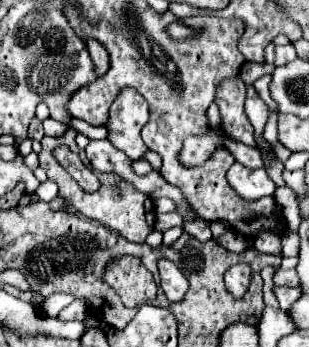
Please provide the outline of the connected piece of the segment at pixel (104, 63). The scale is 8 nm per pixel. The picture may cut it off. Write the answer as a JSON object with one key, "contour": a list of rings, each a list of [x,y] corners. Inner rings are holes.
{"contour":[[[87,39],[87,47],[91,53],[91,59],[97,69],[97,77],[103,77],[110,67],[110,57],[103,51],[103,45],[97,43],[95,39]]]}

